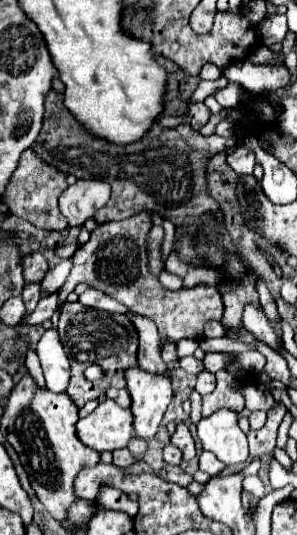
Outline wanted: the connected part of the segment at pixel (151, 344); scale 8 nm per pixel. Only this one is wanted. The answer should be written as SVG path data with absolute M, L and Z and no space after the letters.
M128 313L128 319L132 319L132 325L136 327L138 333L138 363L142 369L152 371L152 373L168 373L166 363L160 357L160 339L156 325L152 319L146 319L142 315L132 315Z

